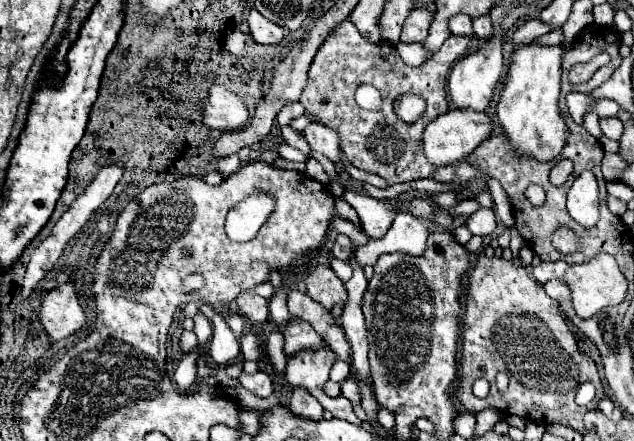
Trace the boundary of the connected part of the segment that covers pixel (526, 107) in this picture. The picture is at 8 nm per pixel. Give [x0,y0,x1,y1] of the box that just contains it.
[496,42,570,162]

